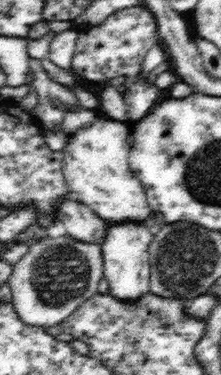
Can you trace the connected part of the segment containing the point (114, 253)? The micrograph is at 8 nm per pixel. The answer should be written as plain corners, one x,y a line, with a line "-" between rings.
112,223
102,239
101,252
103,255
103,275
109,283
109,293
112,296
126,300
126,302
137,302
140,296
150,292
150,263
151,259
148,247
150,247
153,235
147,227
136,227
136,223
124,223
117,226

